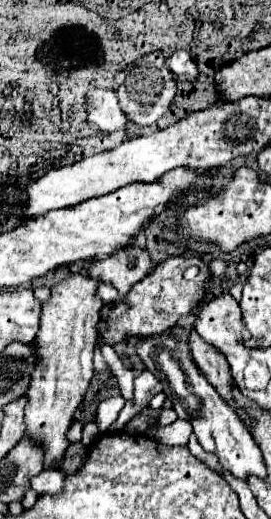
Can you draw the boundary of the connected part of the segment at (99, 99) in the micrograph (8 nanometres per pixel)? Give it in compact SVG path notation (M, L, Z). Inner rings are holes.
M91 89L89 93L89 103L87 103L87 119L93 119L93 123L107 133L113 131L125 131L127 127L127 117L121 111L117 103L115 91L97 91Z

